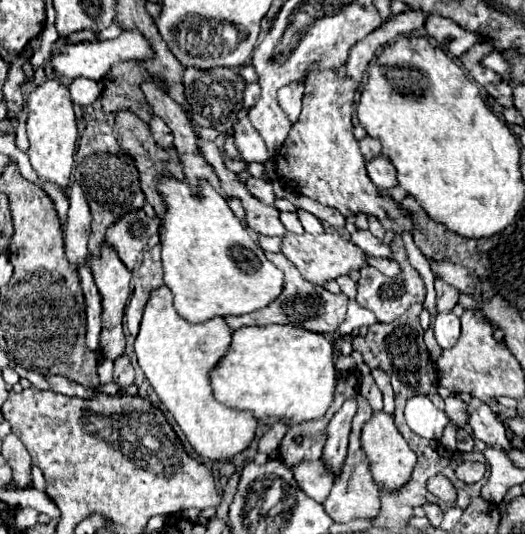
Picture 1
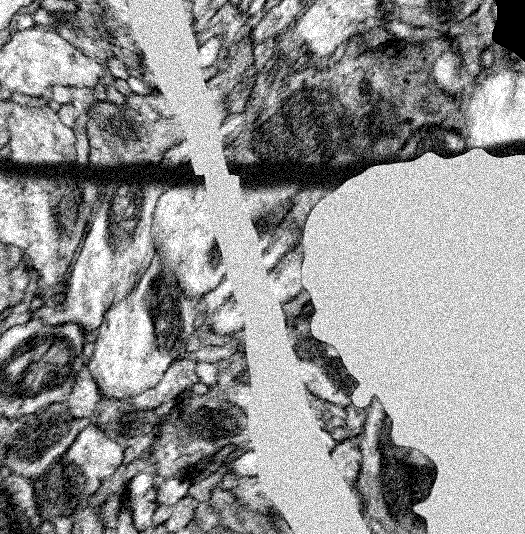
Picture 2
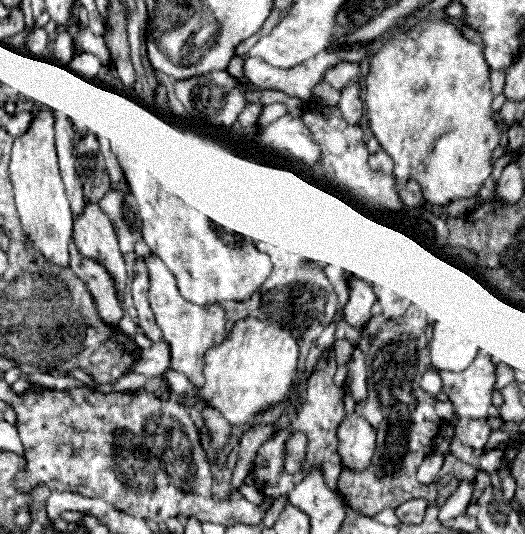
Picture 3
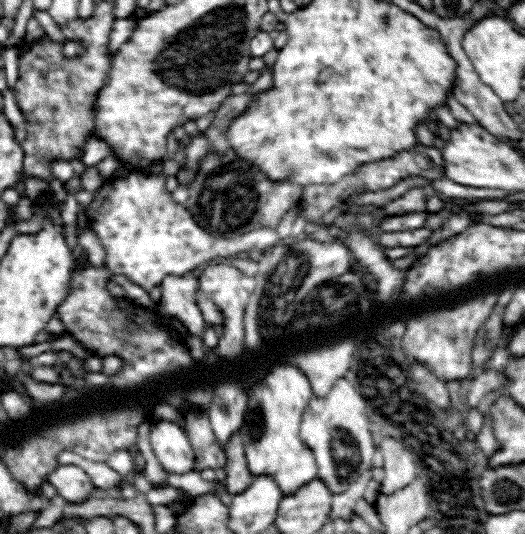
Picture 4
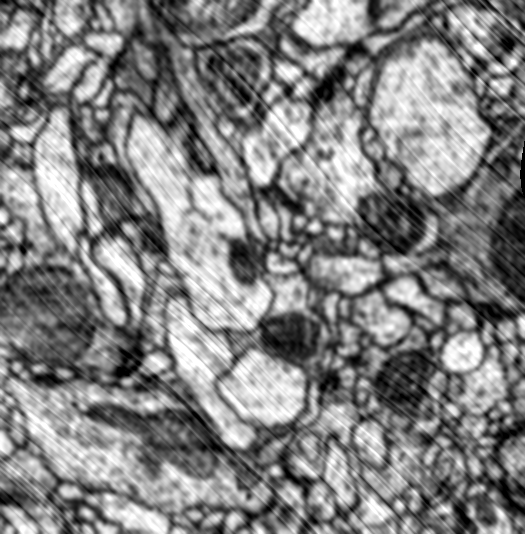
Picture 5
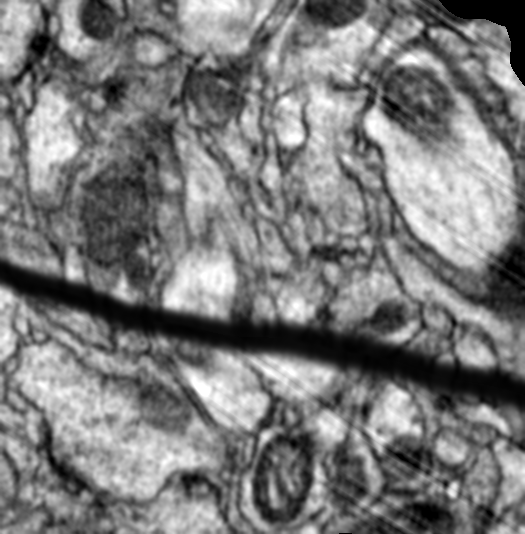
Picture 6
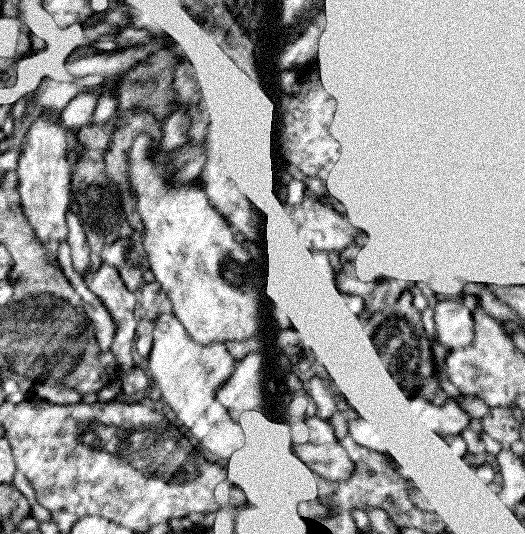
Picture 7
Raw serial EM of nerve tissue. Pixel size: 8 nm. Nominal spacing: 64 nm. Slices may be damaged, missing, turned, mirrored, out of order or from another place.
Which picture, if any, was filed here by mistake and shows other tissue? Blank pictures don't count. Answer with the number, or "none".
4

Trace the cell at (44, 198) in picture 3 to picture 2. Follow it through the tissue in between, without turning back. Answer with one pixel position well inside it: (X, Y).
(332, 18)

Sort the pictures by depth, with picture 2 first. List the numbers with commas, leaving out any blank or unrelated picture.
2, 6, 1, 7, 5, 3

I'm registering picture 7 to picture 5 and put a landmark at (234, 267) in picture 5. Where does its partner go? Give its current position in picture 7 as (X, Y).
(219, 266)

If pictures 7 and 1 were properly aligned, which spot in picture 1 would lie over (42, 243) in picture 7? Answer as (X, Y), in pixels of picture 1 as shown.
(43, 207)

